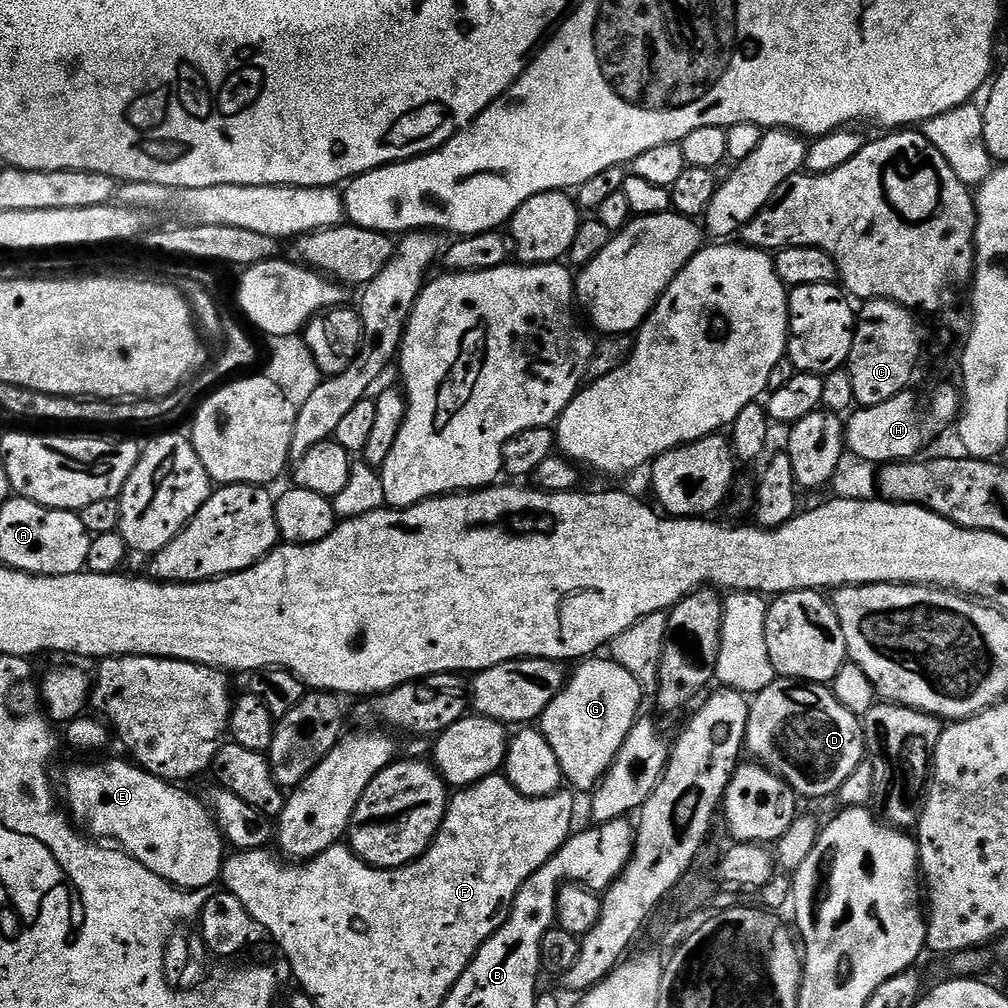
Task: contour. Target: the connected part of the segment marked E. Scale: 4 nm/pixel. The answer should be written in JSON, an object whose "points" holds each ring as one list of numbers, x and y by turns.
{"points":[[108,760,105,764,84,764,81,768,72,768,68,772,68,777,64,780,64,792,68,795,67,815,70,817,71,823,75,825,81,833,91,834,93,837,99,838,104,842,111,842,113,845,119,846,128,855,133,856,138,862,142,862,142,866,146,866,146,870,150,870,154,874,158,874,166,883,172,884,176,888,185,890,208,890,211,889,212,883,220,880,220,871,224,869,224,861,226,859,226,841,220,834,220,828,216,825,211,811,203,799,200,800,196,796,191,796,188,792,183,792,183,787,177,786,175,783,167,780,160,780,154,774,150,774,145,768,137,766,135,763,124,760]]}

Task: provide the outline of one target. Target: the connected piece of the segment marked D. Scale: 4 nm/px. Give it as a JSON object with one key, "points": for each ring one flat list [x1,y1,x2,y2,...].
{"points":[[777,678,772,685,766,686,766,690,751,697,744,747,755,763,788,783,800,798,839,793,843,783,854,774,859,764,866,760,861,717,846,710,846,706,838,702,829,685,812,684,808,680]]}

